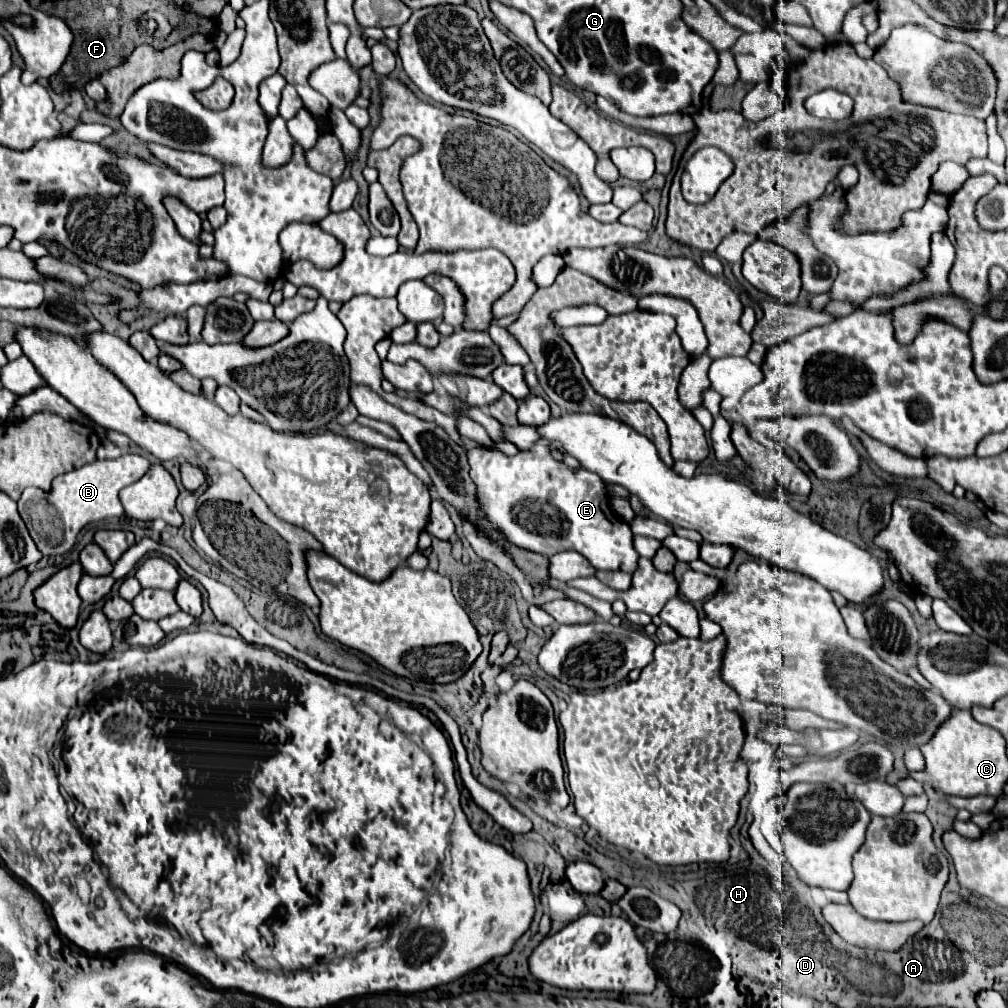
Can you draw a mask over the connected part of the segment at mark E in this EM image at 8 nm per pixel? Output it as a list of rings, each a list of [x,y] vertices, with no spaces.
[[[540,440],[536,448],[518,452],[516,456],[476,446],[468,450],[468,464],[482,514],[514,546],[544,556],[574,550],[586,556],[598,570],[622,570],[630,574],[636,570],[640,556],[634,550],[632,530],[610,512],[604,482],[594,472],[570,470],[556,464],[548,456],[548,440]]]

